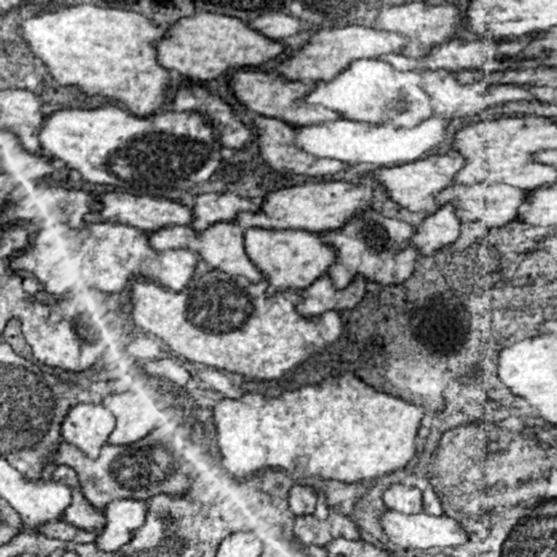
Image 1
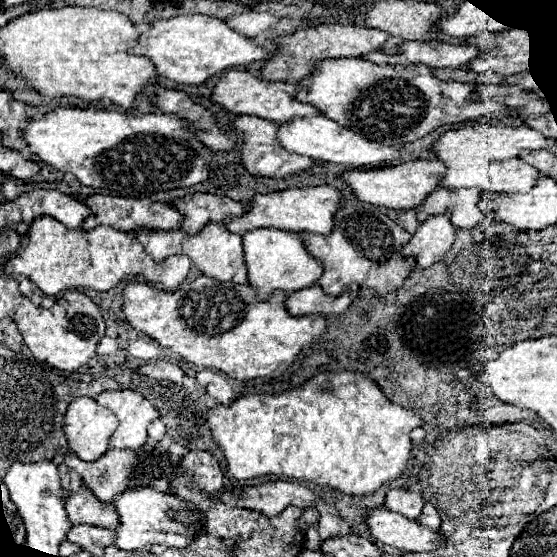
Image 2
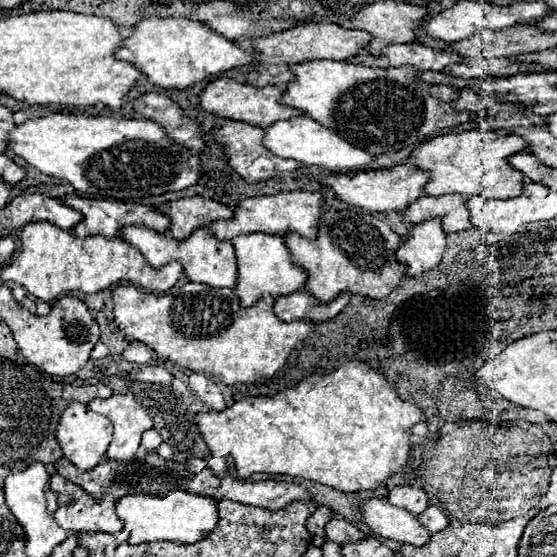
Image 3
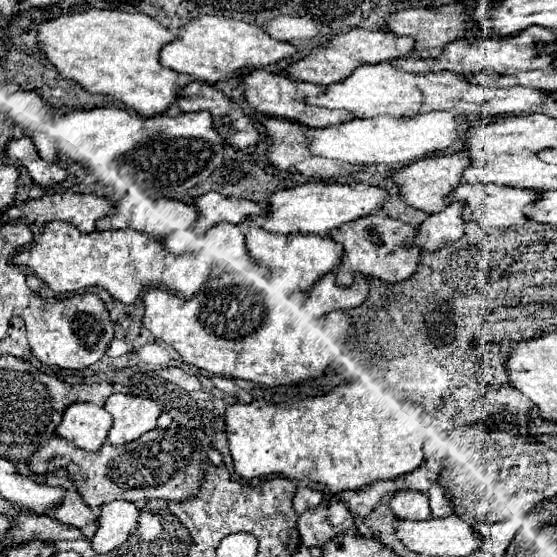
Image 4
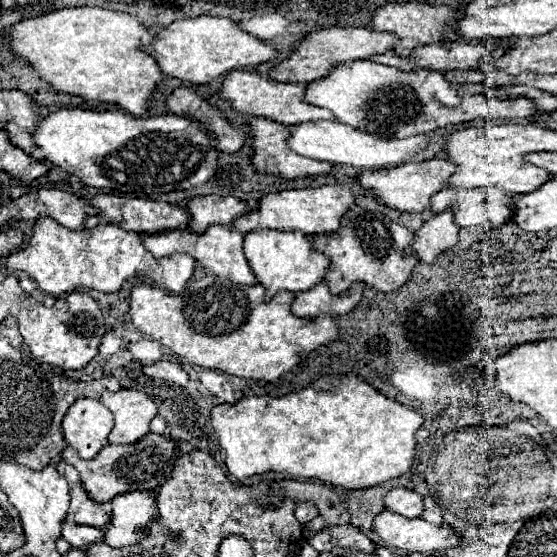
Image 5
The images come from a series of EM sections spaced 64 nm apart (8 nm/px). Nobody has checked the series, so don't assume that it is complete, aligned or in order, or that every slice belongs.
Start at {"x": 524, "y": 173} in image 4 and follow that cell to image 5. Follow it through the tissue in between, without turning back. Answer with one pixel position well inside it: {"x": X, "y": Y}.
{"x": 486, "y": 157}

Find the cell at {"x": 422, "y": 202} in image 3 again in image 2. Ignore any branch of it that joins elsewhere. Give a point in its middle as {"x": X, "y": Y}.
{"x": 463, "y": 203}

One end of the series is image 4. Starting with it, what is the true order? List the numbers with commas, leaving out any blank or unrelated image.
4, 1, 5, 2, 3

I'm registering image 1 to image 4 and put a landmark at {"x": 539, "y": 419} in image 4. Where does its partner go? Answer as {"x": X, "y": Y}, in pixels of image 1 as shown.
{"x": 540, "y": 419}

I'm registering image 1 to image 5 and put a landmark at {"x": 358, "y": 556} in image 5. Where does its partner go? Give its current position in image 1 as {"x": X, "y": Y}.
{"x": 355, "y": 553}

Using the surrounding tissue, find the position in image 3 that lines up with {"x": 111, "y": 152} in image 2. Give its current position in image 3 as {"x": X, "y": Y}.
{"x": 106, "y": 157}

